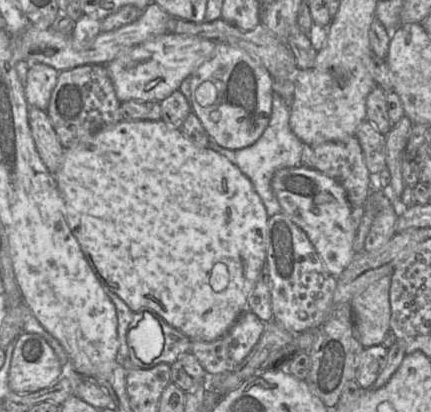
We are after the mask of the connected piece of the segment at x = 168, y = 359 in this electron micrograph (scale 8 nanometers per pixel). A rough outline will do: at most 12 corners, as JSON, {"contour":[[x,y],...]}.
{"contour":[[146,307],[161,325],[164,335],[162,353],[151,367],[174,363],[190,352],[191,339],[168,324],[155,310]]}

